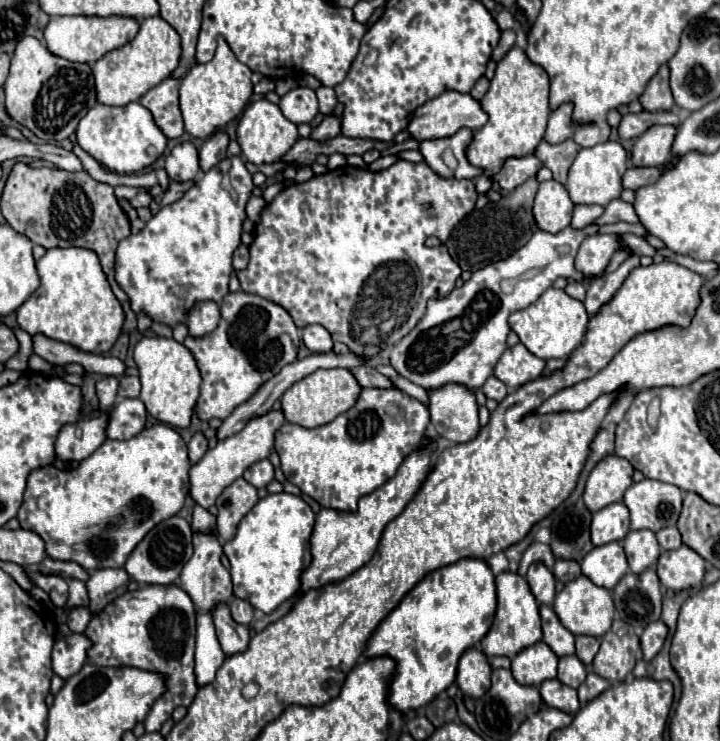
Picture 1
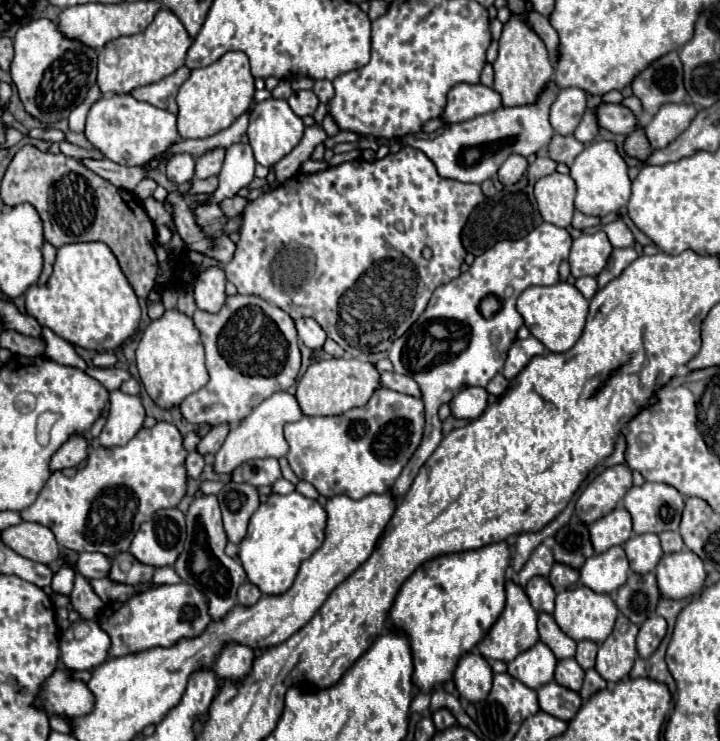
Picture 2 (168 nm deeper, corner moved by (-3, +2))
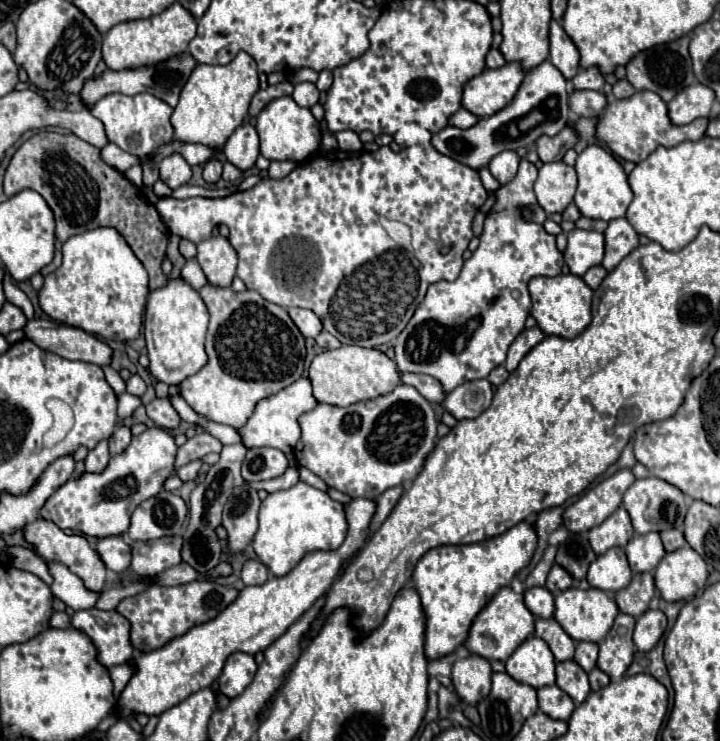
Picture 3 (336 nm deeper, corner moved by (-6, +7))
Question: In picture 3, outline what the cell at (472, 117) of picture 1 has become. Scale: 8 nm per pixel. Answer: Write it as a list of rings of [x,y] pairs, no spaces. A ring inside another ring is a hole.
[[[519,61],[505,63],[499,69],[485,69],[473,77],[463,91],[463,107],[477,117],[491,117],[515,97],[525,71]]]

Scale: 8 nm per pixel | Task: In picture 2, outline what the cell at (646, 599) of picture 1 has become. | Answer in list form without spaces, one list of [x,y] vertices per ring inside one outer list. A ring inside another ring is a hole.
[[[654,572],[630,574],[626,584],[616,592],[618,610],[636,626],[642,626],[656,612],[660,590]]]

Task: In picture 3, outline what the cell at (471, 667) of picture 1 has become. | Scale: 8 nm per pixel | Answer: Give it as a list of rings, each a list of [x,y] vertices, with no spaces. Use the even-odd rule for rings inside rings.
[[[479,655],[463,657],[455,661],[451,673],[455,693],[459,695],[461,701],[469,705],[477,705],[491,691],[491,675],[493,671],[487,659]]]

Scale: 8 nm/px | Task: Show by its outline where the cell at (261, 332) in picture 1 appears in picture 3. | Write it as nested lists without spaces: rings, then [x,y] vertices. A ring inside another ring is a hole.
[[[205,285],[199,293],[211,315],[205,341],[209,361],[177,385],[179,395],[199,415],[223,425],[243,427],[261,399],[279,393],[303,375],[305,337],[283,307],[265,301],[255,291],[235,293],[231,287]]]

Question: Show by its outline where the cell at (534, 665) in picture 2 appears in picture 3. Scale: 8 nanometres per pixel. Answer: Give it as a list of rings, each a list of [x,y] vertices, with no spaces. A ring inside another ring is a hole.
[[[535,635],[527,637],[505,665],[515,681],[533,689],[555,683],[555,659],[551,657],[551,649],[547,649],[547,643]]]

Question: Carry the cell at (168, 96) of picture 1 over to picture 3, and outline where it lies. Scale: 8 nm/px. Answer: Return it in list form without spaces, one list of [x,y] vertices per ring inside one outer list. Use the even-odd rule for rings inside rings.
[[[183,51],[181,55],[175,55],[175,57],[169,57],[167,61],[161,61],[157,65],[149,65],[149,67],[139,67],[139,69],[123,69],[123,71],[111,71],[111,69],[105,69],[99,77],[91,75],[81,91],[79,91],[79,97],[81,101],[85,103],[87,109],[91,109],[99,99],[103,99],[105,95],[111,95],[111,93],[123,93],[123,95],[137,95],[137,93],[151,93],[159,99],[163,99],[165,103],[169,103],[171,107],[177,105],[179,101],[179,93],[183,89],[183,85],[187,83],[191,71],[195,69],[197,61],[193,59],[193,55],[189,51]]]

